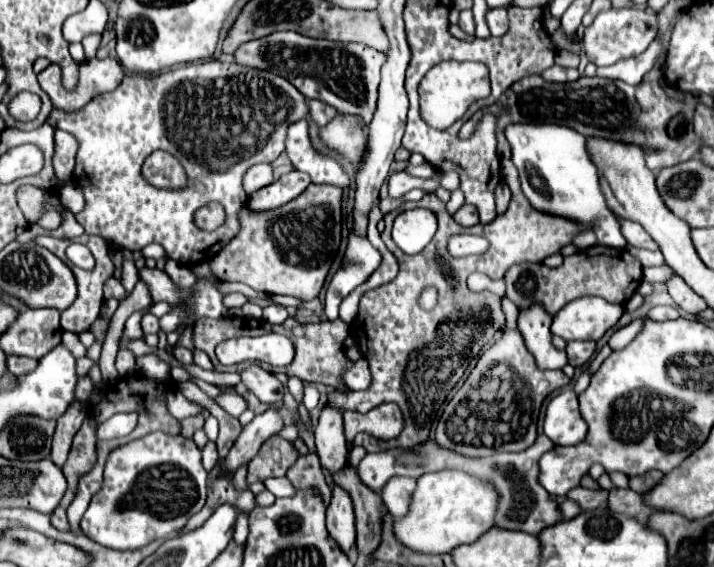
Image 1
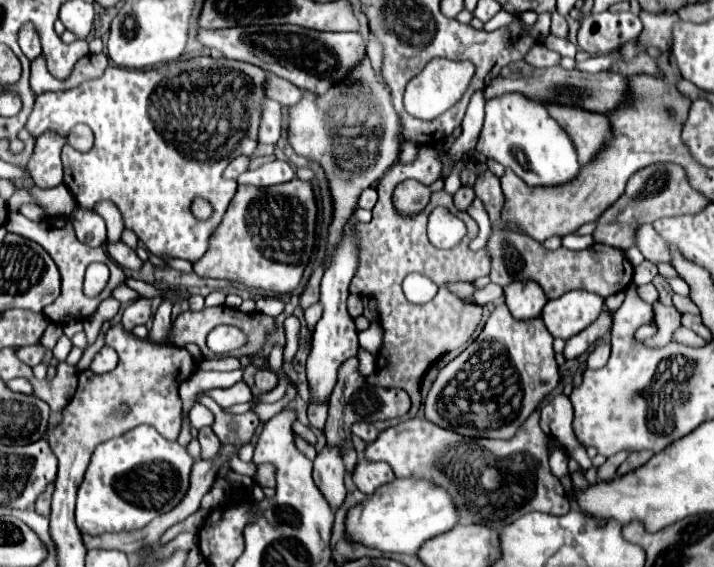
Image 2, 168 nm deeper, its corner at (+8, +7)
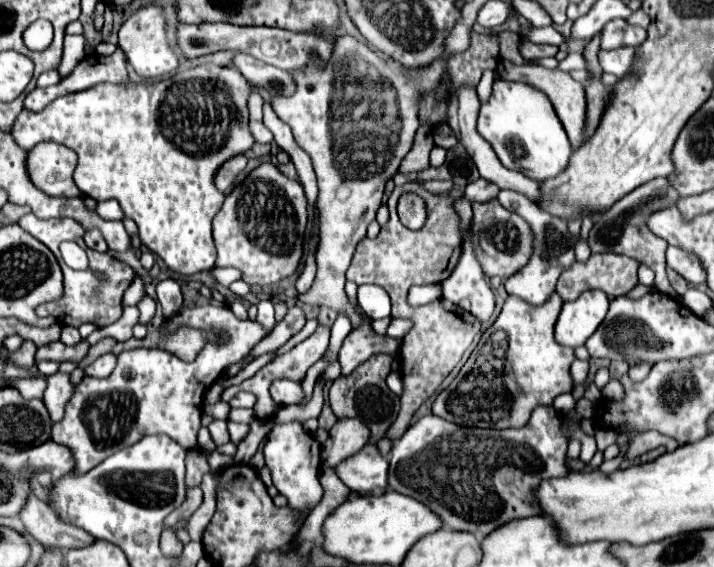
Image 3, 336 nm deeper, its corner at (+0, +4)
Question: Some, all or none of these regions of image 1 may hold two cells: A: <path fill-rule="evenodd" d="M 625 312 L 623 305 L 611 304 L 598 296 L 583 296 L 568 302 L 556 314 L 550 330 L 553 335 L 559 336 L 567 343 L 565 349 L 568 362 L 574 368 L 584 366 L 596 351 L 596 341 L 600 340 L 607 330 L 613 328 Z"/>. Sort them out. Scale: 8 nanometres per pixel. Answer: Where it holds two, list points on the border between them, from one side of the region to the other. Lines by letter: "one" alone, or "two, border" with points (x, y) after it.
A: two, border (595, 341), (575, 339), (567, 343)

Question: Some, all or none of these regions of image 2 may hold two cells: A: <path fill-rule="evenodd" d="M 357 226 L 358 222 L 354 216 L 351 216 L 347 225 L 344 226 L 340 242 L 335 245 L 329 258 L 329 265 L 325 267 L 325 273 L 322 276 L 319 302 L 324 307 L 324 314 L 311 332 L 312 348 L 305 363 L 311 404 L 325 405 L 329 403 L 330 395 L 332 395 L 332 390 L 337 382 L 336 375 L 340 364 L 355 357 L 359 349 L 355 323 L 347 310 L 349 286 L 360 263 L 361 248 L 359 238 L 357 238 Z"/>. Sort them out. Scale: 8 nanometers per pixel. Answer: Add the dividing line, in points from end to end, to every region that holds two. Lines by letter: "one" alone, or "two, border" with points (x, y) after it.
A: one

